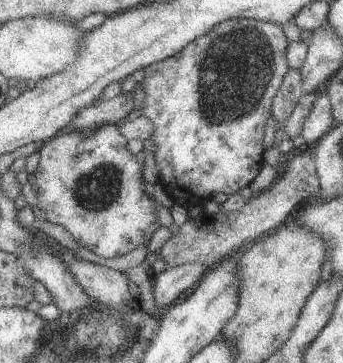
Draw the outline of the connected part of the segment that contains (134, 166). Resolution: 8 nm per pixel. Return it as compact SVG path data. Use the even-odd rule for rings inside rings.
M106 124L100 126L94 130L94 133L87 131L68 131L65 130L53 138L50 138L46 143L41 145L40 152L40 162L39 169L34 174L34 179L36 179L36 184L34 185L34 191L36 191L36 197L38 197L38 210L44 213L45 219L52 224L62 226L66 231L72 234L72 237L80 243L82 246L87 247L90 251L96 253L96 255L101 255L102 257L122 257L126 255L129 251L140 247L140 245L145 245L148 247L150 237L154 235L154 231L160 228L161 225L156 219L156 205L152 203L149 195L146 195L146 191L142 189L142 167L144 167L144 153L140 152L137 155L130 153L128 151L128 145L126 137L118 131L118 126L111 124Z

